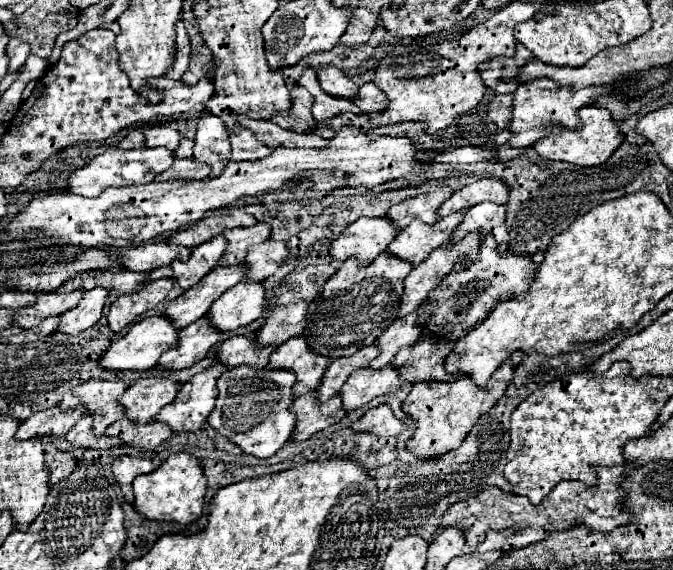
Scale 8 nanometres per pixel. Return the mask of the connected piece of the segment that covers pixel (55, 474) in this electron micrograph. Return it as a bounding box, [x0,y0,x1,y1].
[43,438,77,486]

